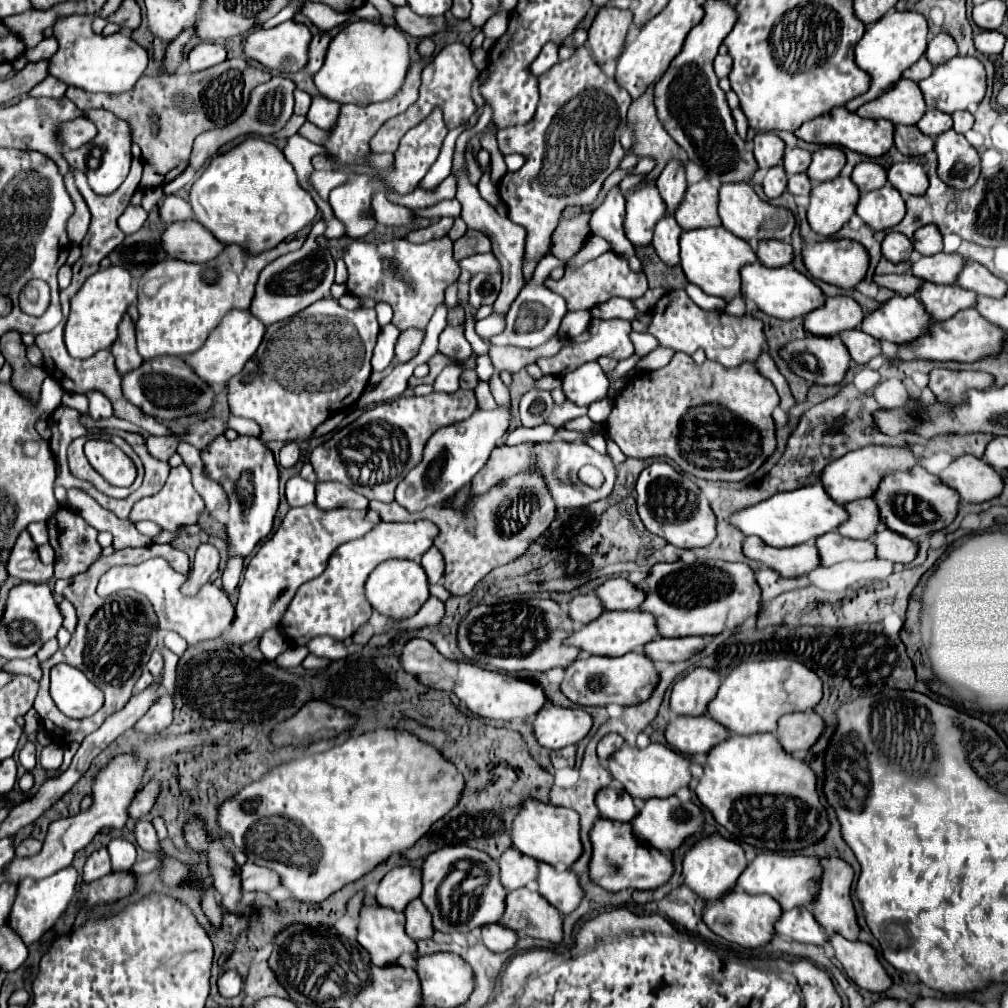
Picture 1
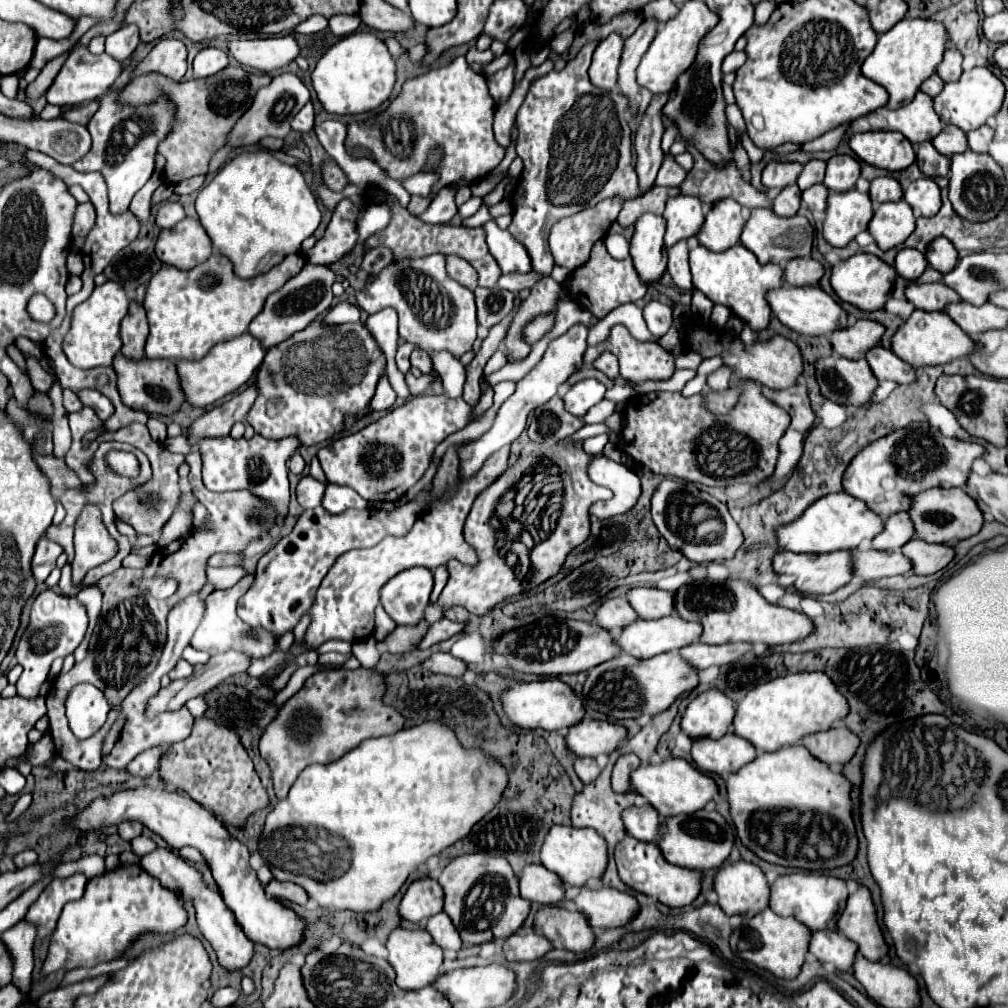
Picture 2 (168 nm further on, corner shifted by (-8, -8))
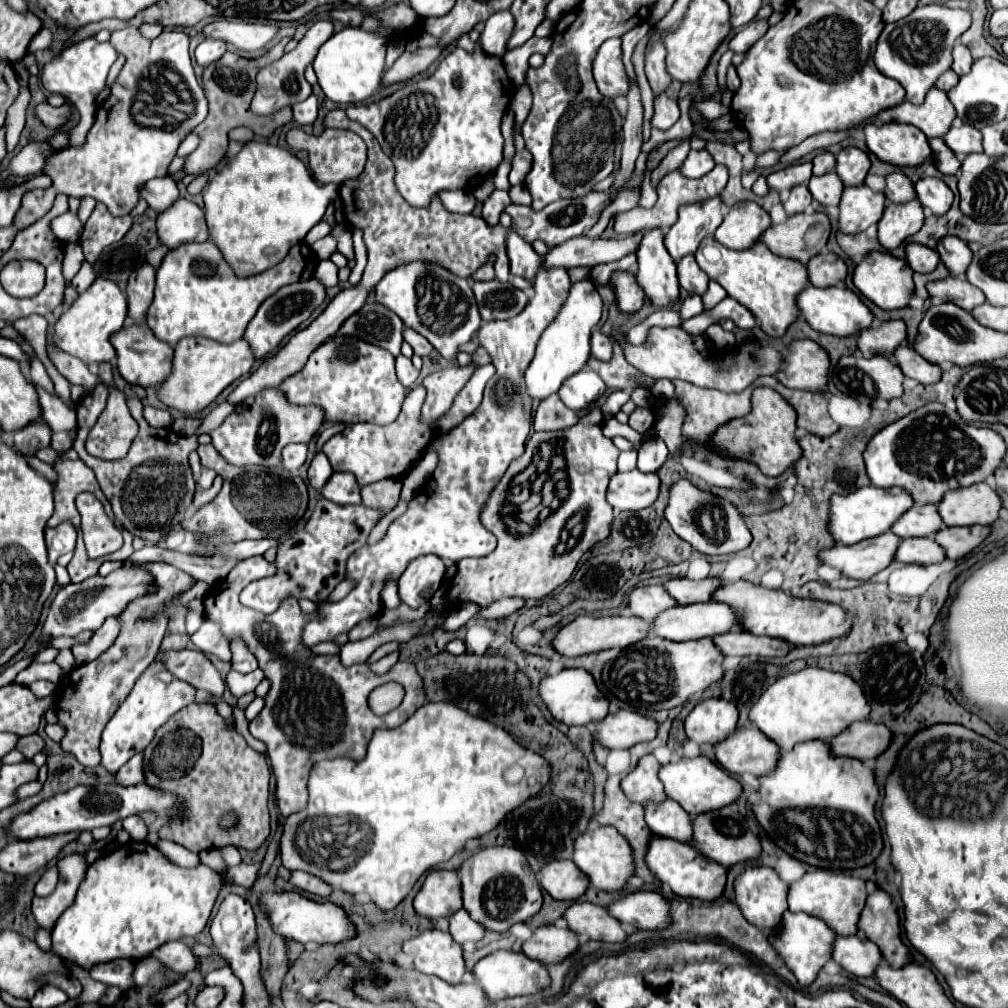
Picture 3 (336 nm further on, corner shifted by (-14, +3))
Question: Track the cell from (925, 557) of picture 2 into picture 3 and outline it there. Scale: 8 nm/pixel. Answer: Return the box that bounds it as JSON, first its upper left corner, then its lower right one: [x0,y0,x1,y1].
[934,525,992,559]

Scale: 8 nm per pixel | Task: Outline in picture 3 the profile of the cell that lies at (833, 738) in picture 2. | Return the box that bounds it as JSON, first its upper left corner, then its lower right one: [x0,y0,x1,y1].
[830,721,892,761]

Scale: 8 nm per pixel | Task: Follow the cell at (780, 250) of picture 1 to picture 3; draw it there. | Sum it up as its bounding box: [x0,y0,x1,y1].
[808,253,848,289]

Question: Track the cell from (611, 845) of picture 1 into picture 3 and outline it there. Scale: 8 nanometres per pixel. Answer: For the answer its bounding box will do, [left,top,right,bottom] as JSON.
[646,837,726,901]

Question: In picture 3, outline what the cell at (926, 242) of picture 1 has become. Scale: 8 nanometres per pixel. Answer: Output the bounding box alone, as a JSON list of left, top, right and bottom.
[938,237,972,275]

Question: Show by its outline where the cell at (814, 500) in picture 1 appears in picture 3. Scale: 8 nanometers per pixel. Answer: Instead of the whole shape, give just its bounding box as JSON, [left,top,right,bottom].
[830,487,914,545]

